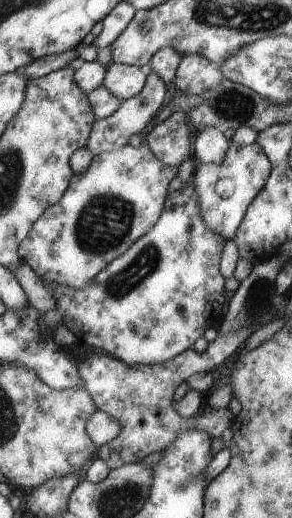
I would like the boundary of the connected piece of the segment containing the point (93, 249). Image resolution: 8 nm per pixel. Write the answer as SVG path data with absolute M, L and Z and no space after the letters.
M142 144L141 147L132 147L126 145L123 148L119 148L115 151L103 152L100 155L93 157L90 163L90 167L83 175L73 176L70 187L66 191L65 195L57 204L47 208L43 215L39 217L35 223L31 233L26 237L25 241L19 249L20 256L23 257L23 263L26 263L35 270L35 273L46 283L54 284L55 286L69 286L73 289L80 290L85 288L95 277L99 275L116 257L121 256L121 253L125 253L129 248L133 247L134 243L141 237L145 236L155 224L158 223L165 207L167 205L168 193L167 185L169 181L175 177L178 167L167 166L165 163L161 165L162 161L158 160L152 149L147 147L147 144Z

